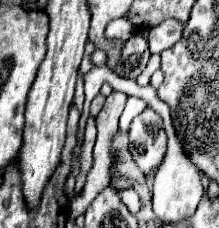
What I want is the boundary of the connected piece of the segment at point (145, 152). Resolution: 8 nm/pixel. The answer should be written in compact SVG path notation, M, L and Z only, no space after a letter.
M146 108L130 124L130 154L144 174L152 174L166 152L166 132L162 116Z

